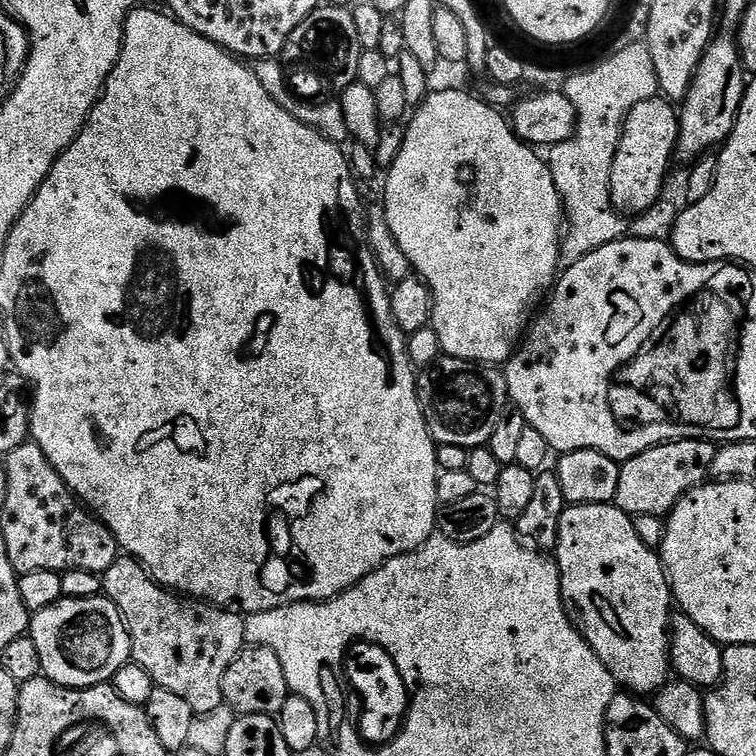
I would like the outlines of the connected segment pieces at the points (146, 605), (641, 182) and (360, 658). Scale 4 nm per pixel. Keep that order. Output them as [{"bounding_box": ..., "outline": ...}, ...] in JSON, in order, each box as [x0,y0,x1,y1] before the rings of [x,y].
[{"bounding_box":[102,554,246,714],"outline":[[[127,554],[117,555],[116,561],[102,574],[102,592],[110,602],[114,602],[114,606],[120,611],[120,617],[124,620],[132,643],[132,660],[138,666],[142,666],[142,670],[146,670],[150,678],[154,678],[156,687],[178,694],[178,698],[188,703],[197,714],[218,710],[224,704],[222,678],[226,678],[230,662],[234,662],[234,658],[238,658],[238,654],[246,646],[245,617],[239,611],[185,598],[163,588],[149,576],[138,561]]]},{"bounding_box":[610,98,680,217],"outline":[[[653,98],[642,102],[626,118],[618,150],[614,154],[614,166],[610,170],[610,198],[621,217],[640,216],[659,202],[660,195],[664,192],[664,179],[668,176],[668,167],[672,164],[672,156],[674,160],[677,155],[679,142],[680,113],[677,105],[667,98]]]},{"bounding_box":[340,642,410,752],"outline":[[[378,642],[358,646],[350,656],[344,656],[340,682],[342,693],[346,692],[342,694],[344,725],[357,735],[362,746],[372,748],[372,752],[386,750],[386,746],[400,736],[410,703],[408,687],[402,674],[398,674],[394,658],[390,658],[390,650],[378,646]]]}]

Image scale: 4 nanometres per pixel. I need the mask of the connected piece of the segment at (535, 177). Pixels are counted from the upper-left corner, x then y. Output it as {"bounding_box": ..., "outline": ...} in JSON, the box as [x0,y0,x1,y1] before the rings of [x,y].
{"bounding_box":[384,88,565,365],"outline":[[[448,88],[445,92],[429,91],[423,104],[411,113],[407,121],[402,150],[386,172],[388,181],[384,184],[384,220],[388,223],[388,232],[392,235],[393,242],[400,247],[401,254],[412,263],[411,271],[428,283],[432,295],[430,326],[438,334],[443,355],[462,358],[475,364],[507,365],[525,335],[526,325],[530,320],[528,311],[532,308],[532,300],[538,299],[544,291],[545,295],[558,279],[558,273],[562,268],[560,246],[562,225],[565,223],[564,203],[560,201],[558,186],[554,186],[554,178],[548,169],[547,159],[536,152],[539,151],[533,145],[525,144],[513,132],[511,123],[505,117],[503,120],[490,105],[483,104],[478,97],[471,96],[468,92],[459,92],[456,88]]]}

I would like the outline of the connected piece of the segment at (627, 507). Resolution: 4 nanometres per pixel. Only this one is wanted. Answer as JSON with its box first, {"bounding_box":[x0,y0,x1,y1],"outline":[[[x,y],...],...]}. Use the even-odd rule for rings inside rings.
{"bounding_box":[616,440,716,518],"outline":[[[670,440],[623,461],[618,474],[616,507],[633,518],[642,514],[667,517],[691,488],[698,488],[709,479],[716,449],[711,440]]]}

